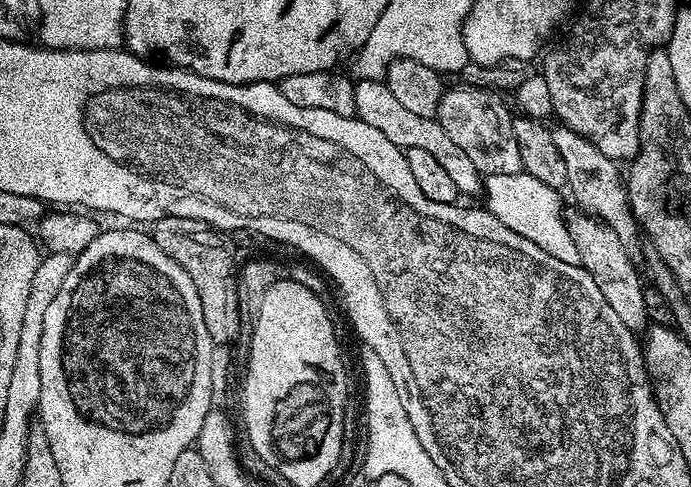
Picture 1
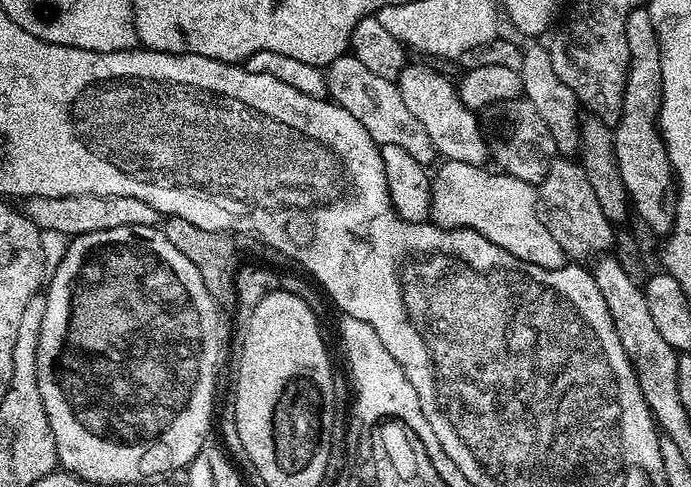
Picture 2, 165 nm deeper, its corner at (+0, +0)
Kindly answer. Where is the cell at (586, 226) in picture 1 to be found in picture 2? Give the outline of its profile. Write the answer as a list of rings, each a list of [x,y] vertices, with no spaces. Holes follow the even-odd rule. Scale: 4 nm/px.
[[[557,158],[552,161],[548,167],[546,178],[536,188],[537,196],[537,214],[540,215],[543,225],[550,230],[551,236],[555,241],[561,244],[569,257],[580,258],[576,256],[592,256],[604,254],[613,247],[614,244],[614,225],[612,221],[606,218],[606,214],[602,214],[602,206],[598,206],[594,190],[590,186],[590,182],[586,179],[584,167],[572,158]]]

